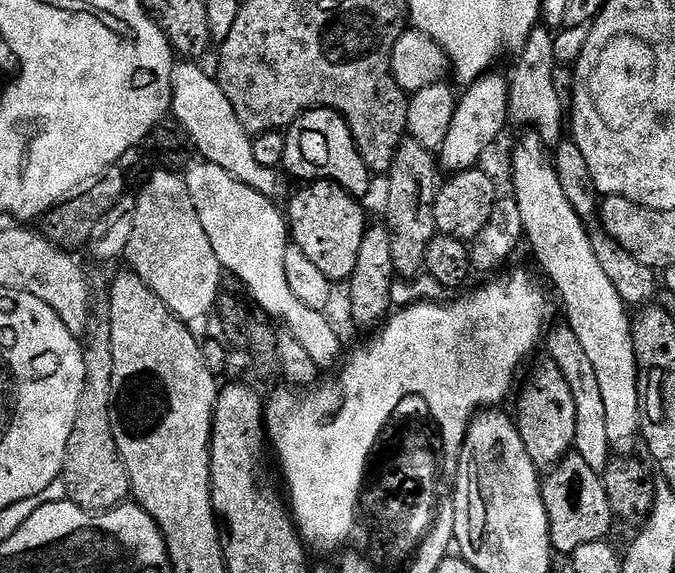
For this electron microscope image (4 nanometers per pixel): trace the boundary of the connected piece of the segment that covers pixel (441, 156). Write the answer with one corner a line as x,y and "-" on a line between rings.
496,70
490,71
463,89
464,96
462,92
454,110
454,118
450,122
450,134
446,134
446,142
438,150
438,164
443,171
445,168
445,173
453,174
477,167
481,163
479,160
487,154
488,147
503,134
504,127
509,127
508,76
499,76
498,73

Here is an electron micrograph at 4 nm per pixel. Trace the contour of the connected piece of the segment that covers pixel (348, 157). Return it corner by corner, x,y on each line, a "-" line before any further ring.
309,108
288,125
284,138
282,168
290,175
297,176
300,182
329,180
357,198
364,198
368,192
369,170
358,154
348,123
332,108

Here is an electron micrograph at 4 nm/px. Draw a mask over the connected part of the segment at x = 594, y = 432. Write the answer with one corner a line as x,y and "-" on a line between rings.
562,326
547,333
547,355
556,361
556,365
562,370
566,382
570,382
570,394
574,394
574,422
576,423
576,442
574,445
575,455
580,455
580,460
585,464
588,472
603,473
611,459
613,448
610,437
606,435
606,405
598,387
598,374
594,374
594,362
590,362
586,350
582,350
582,342
578,342
578,334
569,326

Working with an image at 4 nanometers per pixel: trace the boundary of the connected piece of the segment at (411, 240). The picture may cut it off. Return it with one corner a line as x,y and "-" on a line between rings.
406,138
401,141
391,170
386,174
388,188
384,224
390,234
390,256
401,279
409,280
423,271
425,252
438,232
433,214
438,188
436,172
438,164
433,153
416,140

